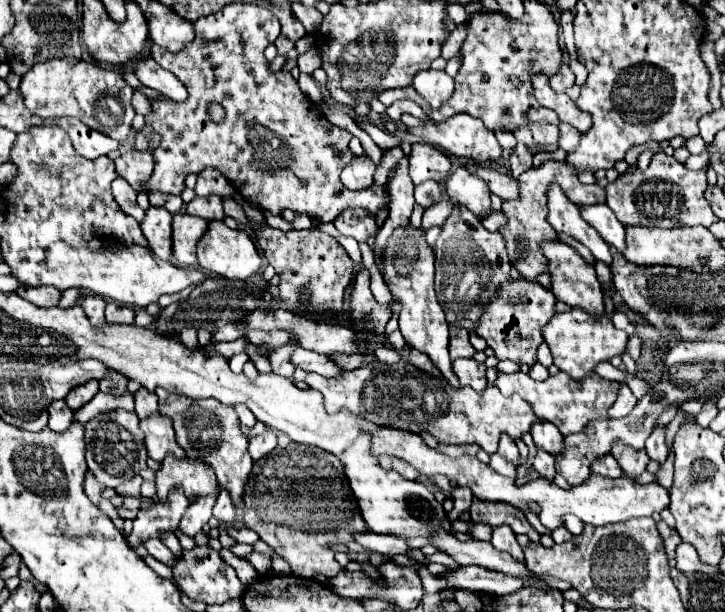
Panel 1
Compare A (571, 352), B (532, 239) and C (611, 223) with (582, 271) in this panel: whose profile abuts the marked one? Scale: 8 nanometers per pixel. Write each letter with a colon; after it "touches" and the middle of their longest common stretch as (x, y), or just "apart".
A: touches (588, 312)
B: touches (544, 253)
C: apart

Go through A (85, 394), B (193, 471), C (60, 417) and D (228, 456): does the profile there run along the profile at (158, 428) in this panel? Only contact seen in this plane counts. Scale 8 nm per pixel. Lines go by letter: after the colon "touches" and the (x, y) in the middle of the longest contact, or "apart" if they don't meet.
A: apart
B: touches (173, 457)
C: apart
D: touches (174, 431)

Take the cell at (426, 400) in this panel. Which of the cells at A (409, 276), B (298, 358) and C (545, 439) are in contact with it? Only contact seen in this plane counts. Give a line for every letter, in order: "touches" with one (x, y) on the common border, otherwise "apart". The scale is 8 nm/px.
A: touches (448, 383)
B: touches (326, 376)
C: touches (535, 423)

